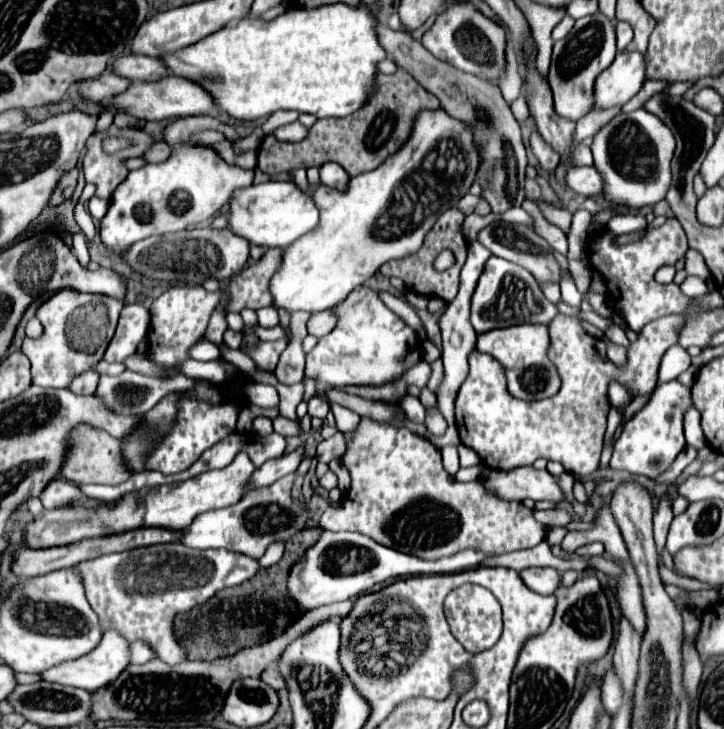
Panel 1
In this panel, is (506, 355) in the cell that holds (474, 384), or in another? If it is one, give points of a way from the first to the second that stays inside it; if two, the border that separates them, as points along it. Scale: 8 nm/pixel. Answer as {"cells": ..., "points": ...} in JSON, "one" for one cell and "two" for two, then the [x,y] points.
{"cells":"two","points":[[476,348],[481,353],[492,355],[503,366],[507,380],[507,389],[513,397],[524,399],[525,401],[539,400]]}

